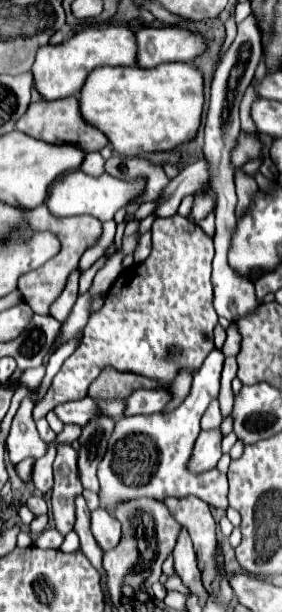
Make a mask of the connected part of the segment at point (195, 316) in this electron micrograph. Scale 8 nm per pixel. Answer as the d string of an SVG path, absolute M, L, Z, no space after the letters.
M174 215L174 217L166 217L166 219L162 219L162 217L156 219L154 225L152 225L152 253L150 253L150 257L148 257L144 263L140 263L140 265L134 265L134 267L130 267L130 269L124 269L122 275L118 275L118 279L112 283L110 291L106 293L106 299L104 299L102 309L100 309L98 313L90 315L90 321L88 321L88 325L84 327L82 343L80 343L78 349L64 361L60 373L56 373L56 377L54 377L50 389L46 391L44 399L36 403L36 407L34 407L34 421L46 417L48 411L52 411L52 409L54 409L56 405L60 405L60 403L68 403L68 401L86 397L90 383L100 375L100 371L102 371L106 365L112 365L112 367L118 369L118 371L130 371L130 373L138 373L138 375L156 379L160 385L170 383L170 381L176 377L176 373L178 373L180 369L184 369L184 367L188 367L188 369L192 369L192 371L198 371L198 367L202 365L202 361L206 359L206 355L214 349L212 329L214 329L214 325L218 323L218 315L216 315L214 305L212 305L212 297L214 297L214 295L212 295L212 281L210 281L210 273L212 273L212 257L214 257L214 243L212 243L212 237L208 237L198 225L190 223L190 221L188 221L186 217L182 217L182 215Z

